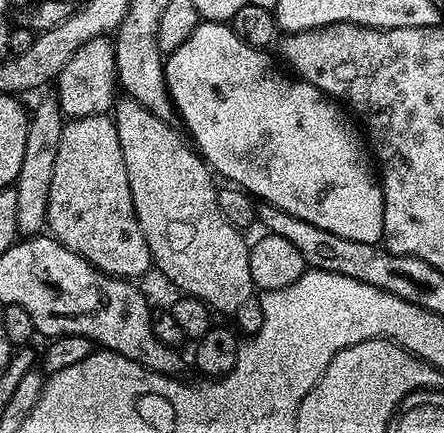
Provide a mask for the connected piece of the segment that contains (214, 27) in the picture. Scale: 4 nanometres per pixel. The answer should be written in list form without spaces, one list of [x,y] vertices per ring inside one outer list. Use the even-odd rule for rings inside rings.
[[[201,21],[200,25],[194,28],[192,35],[177,50],[171,51],[167,55],[164,64],[164,79],[168,85],[168,95],[172,98],[172,105],[178,118],[180,114],[181,120],[184,121],[183,129],[186,131],[191,145],[221,179],[223,179],[222,177],[229,178],[232,181],[229,183],[235,184],[255,199],[282,208],[284,212],[290,212],[292,216],[298,216],[300,220],[306,220],[308,224],[326,228],[326,232],[334,232],[334,236],[346,236],[346,240],[379,243],[384,237],[384,188],[378,181],[377,167],[375,165],[372,167],[374,158],[370,153],[369,143],[366,141],[361,127],[355,121],[353,121],[354,123],[348,122],[347,116],[349,117],[349,115],[329,95],[323,94],[321,90],[295,76],[284,78],[283,72],[267,58],[268,56],[265,51],[256,50],[250,44],[238,40],[231,25],[223,22],[205,21]]]

